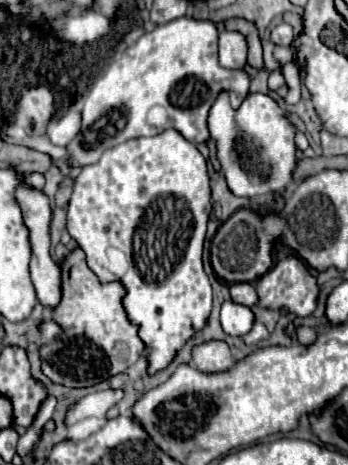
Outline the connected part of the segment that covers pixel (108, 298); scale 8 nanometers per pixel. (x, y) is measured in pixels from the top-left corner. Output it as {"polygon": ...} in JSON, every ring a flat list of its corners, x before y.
{"polygon":[[76,248,72,250,66,260,62,262,62,302,52,310,52,318,62,326,64,334,58,336,54,342,48,342,40,348,42,356,42,370,44,374,58,384,64,386,94,386,102,382,104,378,116,376,124,372,128,366,132,366,146,350,146,344,138,338,138,326,134,326,126,318,126,310,122,306,122,282,100,282,98,276,88,268,86,264,86,254]]}

